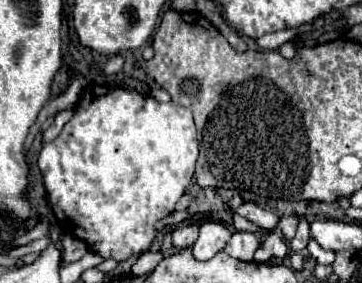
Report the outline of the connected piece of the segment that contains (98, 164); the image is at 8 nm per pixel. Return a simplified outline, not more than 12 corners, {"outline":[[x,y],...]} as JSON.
{"outline":[[84,90],[38,166],[62,228],[122,262],[194,176],[188,108]]}

